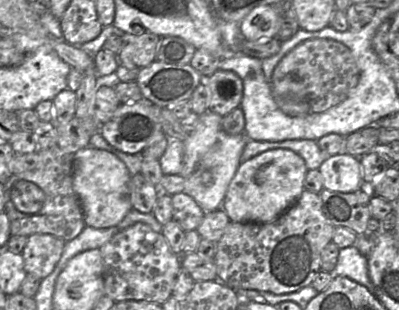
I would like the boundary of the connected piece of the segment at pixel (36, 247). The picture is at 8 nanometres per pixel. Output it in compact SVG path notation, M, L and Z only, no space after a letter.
M33 234L28 236L22 252L25 271L40 279L52 273L60 260L66 242L51 234Z

